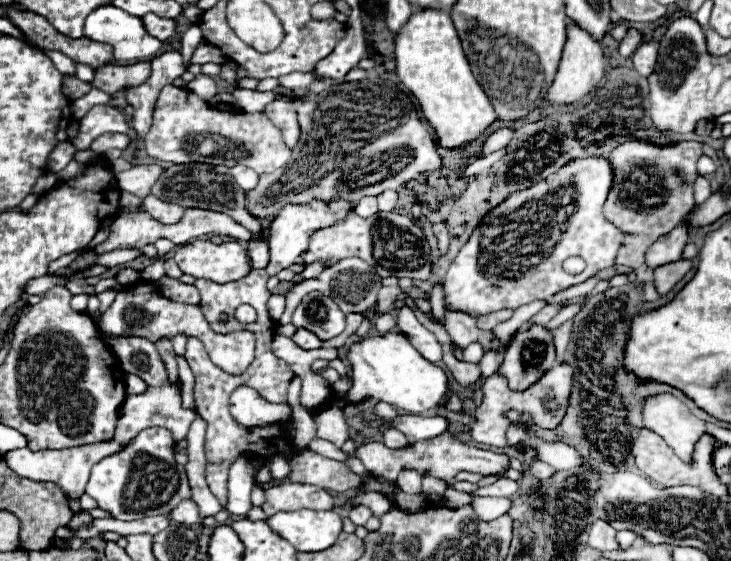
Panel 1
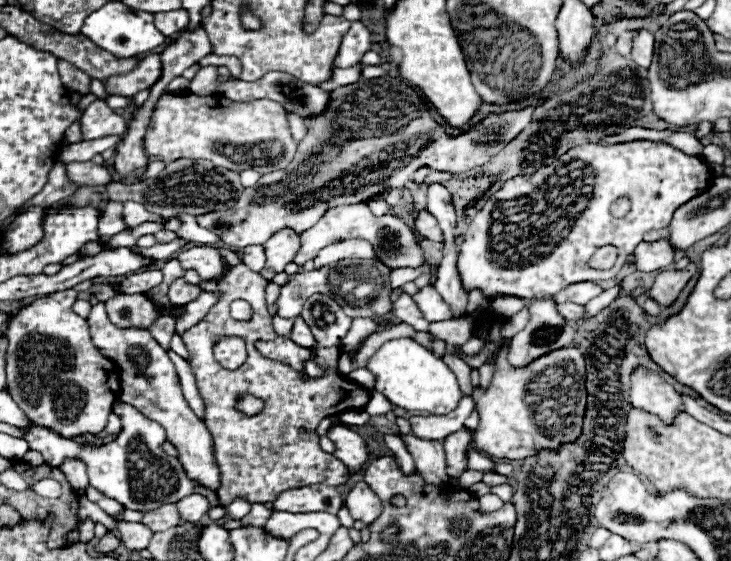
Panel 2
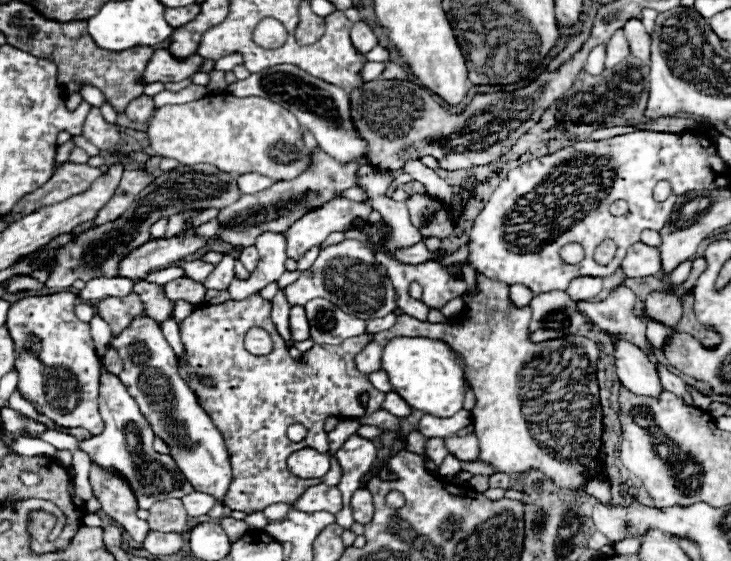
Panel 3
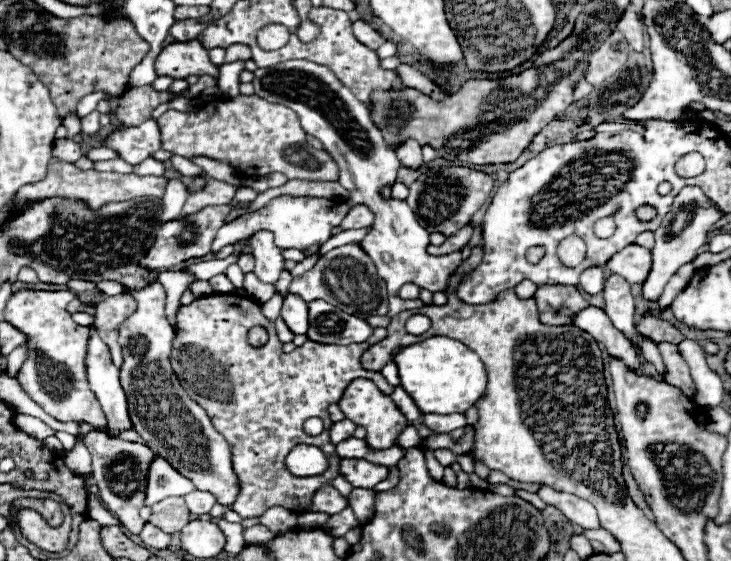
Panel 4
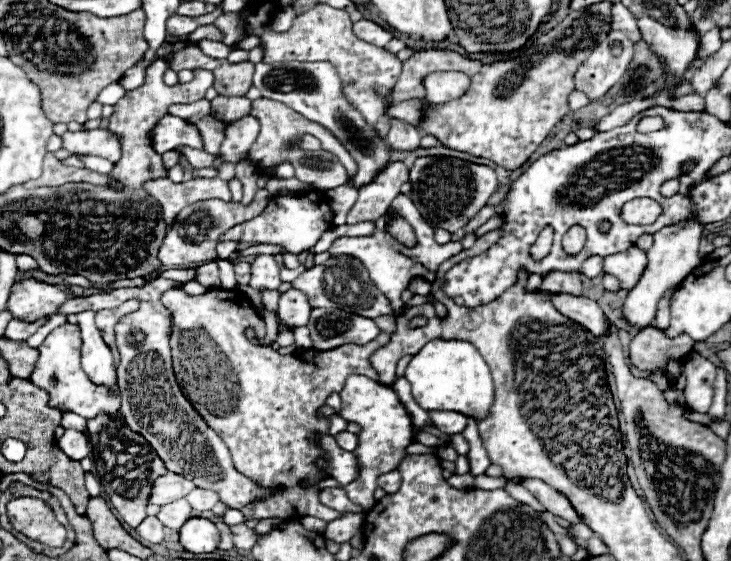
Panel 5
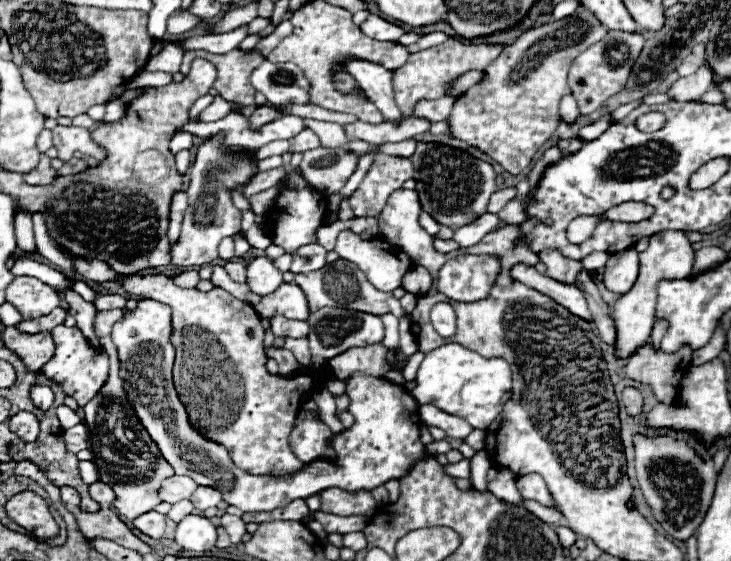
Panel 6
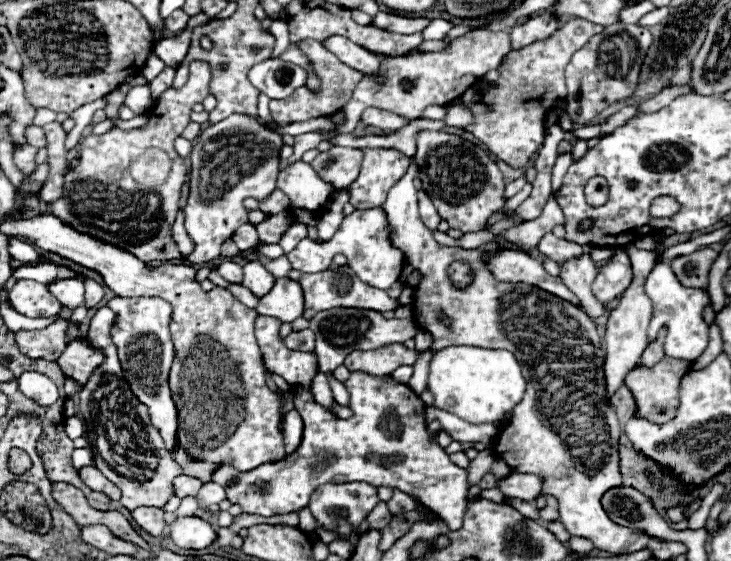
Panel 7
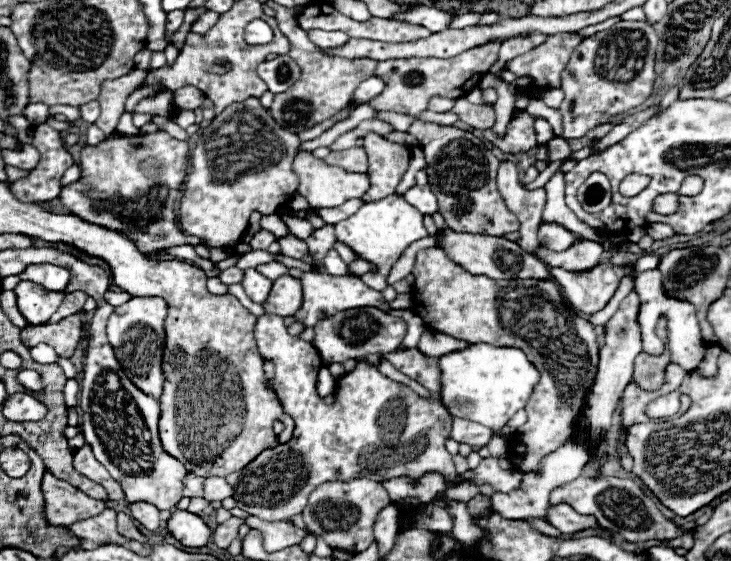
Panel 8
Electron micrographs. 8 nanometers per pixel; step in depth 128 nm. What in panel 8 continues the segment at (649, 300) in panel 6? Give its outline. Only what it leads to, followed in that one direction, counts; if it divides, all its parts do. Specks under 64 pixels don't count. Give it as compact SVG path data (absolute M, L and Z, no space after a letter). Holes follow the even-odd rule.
M630 292L618 312L612 316L612 320L606 324L606 340L604 346L599 351L598 372L596 372L596 380L592 384L592 388L588 390L584 400L584 412L578 416L578 426L576 426L576 440L568 440L564 446L556 448L552 454L544 456L540 462L540 470L538 472L524 472L522 476L522 484L518 488L514 488L508 494L496 492L492 496L492 510L498 512L502 518L508 520L530 520L534 516L546 516L546 508L548 508L548 498L550 492L556 486L562 486L566 482L576 480L578 476L584 474L588 462L592 460L596 448L602 442L602 436L610 430L610 422L612 422L612 414L622 398L624 388L632 382L632 372L634 372L634 358L642 352L642 342L640 342L640 328L636 322L638 316L638 296L636 292Z

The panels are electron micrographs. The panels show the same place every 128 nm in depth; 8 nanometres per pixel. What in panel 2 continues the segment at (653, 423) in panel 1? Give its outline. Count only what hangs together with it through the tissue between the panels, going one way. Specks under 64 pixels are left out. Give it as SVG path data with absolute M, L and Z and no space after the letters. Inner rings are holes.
M638 366L632 372L630 404L656 412L666 424L672 420L672 416L676 416L678 410L684 410L678 392L658 372L644 366Z

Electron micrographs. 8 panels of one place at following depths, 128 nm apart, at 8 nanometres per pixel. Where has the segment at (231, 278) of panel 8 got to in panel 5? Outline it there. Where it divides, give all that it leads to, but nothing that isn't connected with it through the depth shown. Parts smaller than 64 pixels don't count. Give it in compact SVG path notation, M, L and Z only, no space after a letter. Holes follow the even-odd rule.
M236 262L234 264L234 276L236 276L238 286L248 284L250 282L250 264L248 262Z

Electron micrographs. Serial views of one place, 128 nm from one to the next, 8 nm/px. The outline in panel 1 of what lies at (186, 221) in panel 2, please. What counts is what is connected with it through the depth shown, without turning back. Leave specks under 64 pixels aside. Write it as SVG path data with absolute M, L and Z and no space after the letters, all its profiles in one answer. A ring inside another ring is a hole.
M154 196L144 198L144 208L152 218L156 218L162 224L176 224L184 216L184 208L180 208L176 204L166 204Z

